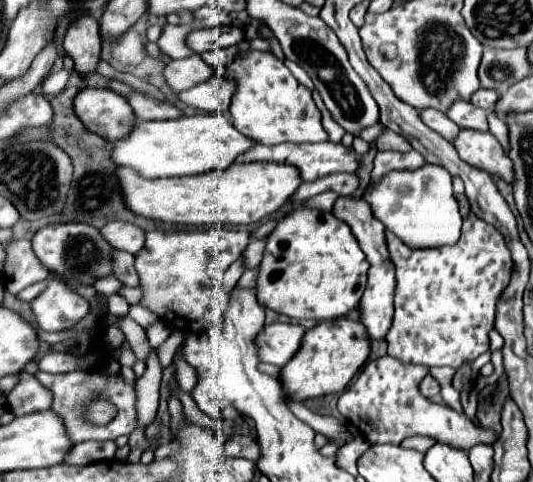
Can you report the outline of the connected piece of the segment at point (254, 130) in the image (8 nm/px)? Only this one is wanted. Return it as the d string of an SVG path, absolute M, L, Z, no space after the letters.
M250 49L248 53L242 53L234 63L216 67L214 73L220 79L226 79L228 75L234 75L238 79L230 115L234 129L244 137L262 145L274 145L280 141L318 143L328 139L328 133L322 127L320 109L316 107L312 93L304 85L300 85L290 69L272 53Z

